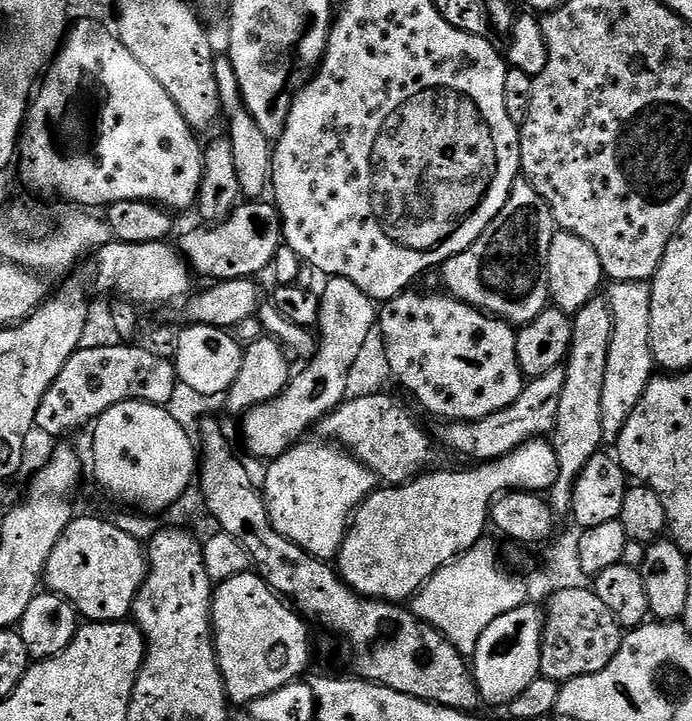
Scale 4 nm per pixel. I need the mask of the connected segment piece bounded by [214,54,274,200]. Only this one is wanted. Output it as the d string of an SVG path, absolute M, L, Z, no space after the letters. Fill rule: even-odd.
M226 54L217 55L214 64L214 76L218 81L218 92L221 113L228 120L228 139L234 153L234 166L237 167L241 195L248 200L258 200L264 192L267 193L271 181L272 169L272 142L266 138L257 125L241 97L241 88L238 86L237 75L234 74L233 64Z

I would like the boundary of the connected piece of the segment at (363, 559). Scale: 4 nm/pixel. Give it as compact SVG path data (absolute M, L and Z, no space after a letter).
M544 438L526 442L518 450L514 450L510 454L506 454L497 460L480 462L475 466L466 467L470 468L464 468L461 472L436 472L437 470L429 470L417 476L415 480L408 481L408 483L403 486L381 487L360 503L359 508L356 509L350 521L348 535L344 537L344 544L340 548L340 555L338 557L338 571L355 592L359 592L361 596L367 596L377 600L387 600L389 602L411 601L412 597L423 588L424 583L426 583L434 573L445 568L447 564L455 560L457 556L469 552L479 540L485 539L486 532L484 532L484 527L489 527L492 506L495 504L497 496L502 496L505 492L534 492L544 494L554 486L556 479L559 477L558 454L555 453L553 445Z

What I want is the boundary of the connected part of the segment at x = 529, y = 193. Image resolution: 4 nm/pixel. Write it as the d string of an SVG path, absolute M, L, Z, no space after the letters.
M527 182L512 187L512 197L495 225L467 248L442 265L447 295L479 308L513 326L534 322L550 306L548 281L550 248L558 231L552 207Z

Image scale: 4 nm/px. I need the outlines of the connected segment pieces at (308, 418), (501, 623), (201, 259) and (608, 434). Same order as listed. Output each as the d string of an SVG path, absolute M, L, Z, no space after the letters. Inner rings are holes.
M331 277L322 291L318 347L310 363L302 372L293 375L284 393L270 402L252 408L243 417L244 444L252 456L263 462L271 462L284 455L301 439L308 427L319 425L324 417L347 399L348 376L358 353L368 336L378 324L378 308L375 301L359 290L354 282Z
M524 603L520 608L510 610L510 614L502 614L502 618L494 618L490 626L482 634L476 644L476 650L470 664L474 669L476 685L485 705L511 704L530 682L542 675L540 663L544 657L544 622L546 612L543 607Z
M241 202L237 204L235 211L215 226L199 226L192 228L184 236L184 241L178 244L179 251L188 262L189 269L197 277L205 276L208 282L223 282L225 280L247 280L259 277L259 272L266 273L273 267L273 260L278 254L281 245L284 244L284 223L280 217L280 211L275 203L268 202Z
M649 281L642 283L615 283L614 291L608 294L609 307L615 322L614 334L612 335L609 358L607 360L606 376L603 388L603 400L601 402L604 437L607 441L619 439L620 432L629 421L634 409L641 401L643 394L656 372L656 363L652 350L652 330L650 325L653 321L653 298L652 286Z

